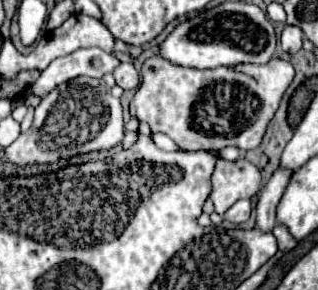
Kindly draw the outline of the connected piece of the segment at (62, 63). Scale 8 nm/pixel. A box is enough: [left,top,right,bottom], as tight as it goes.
[28,48,120,96]

